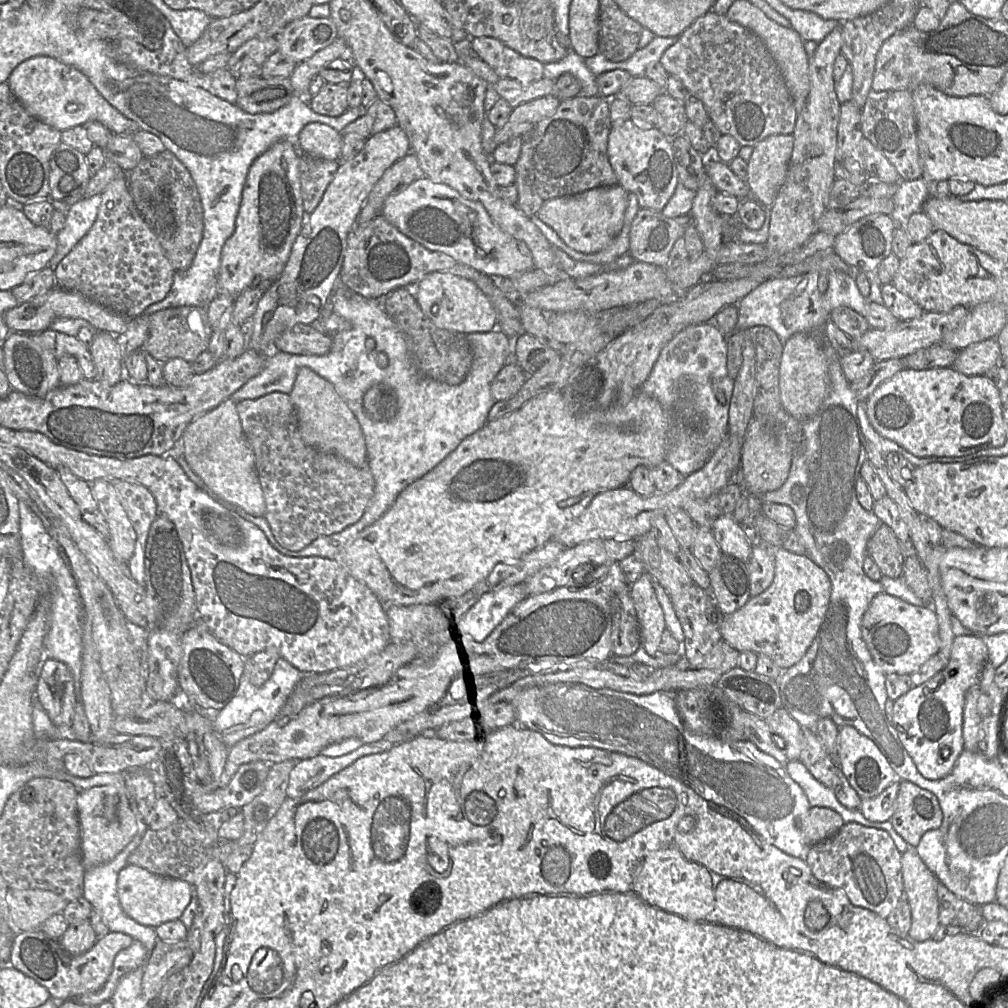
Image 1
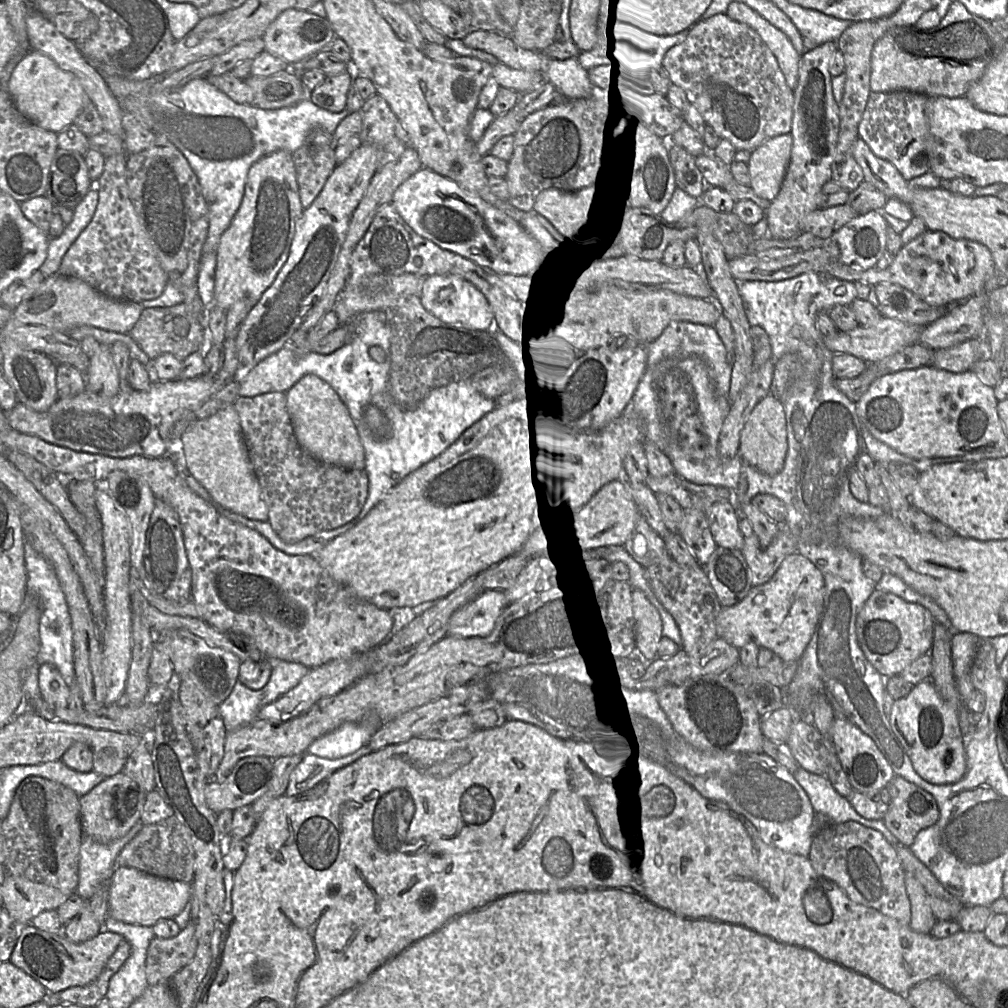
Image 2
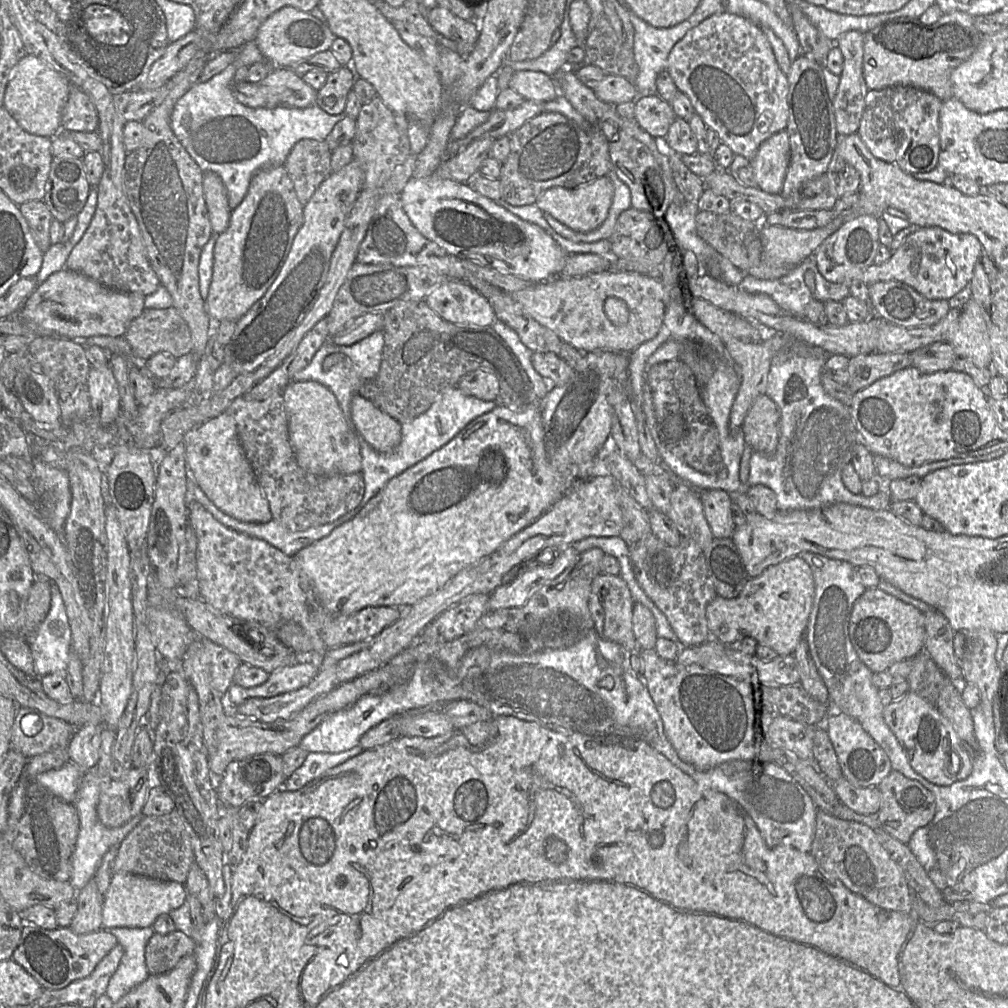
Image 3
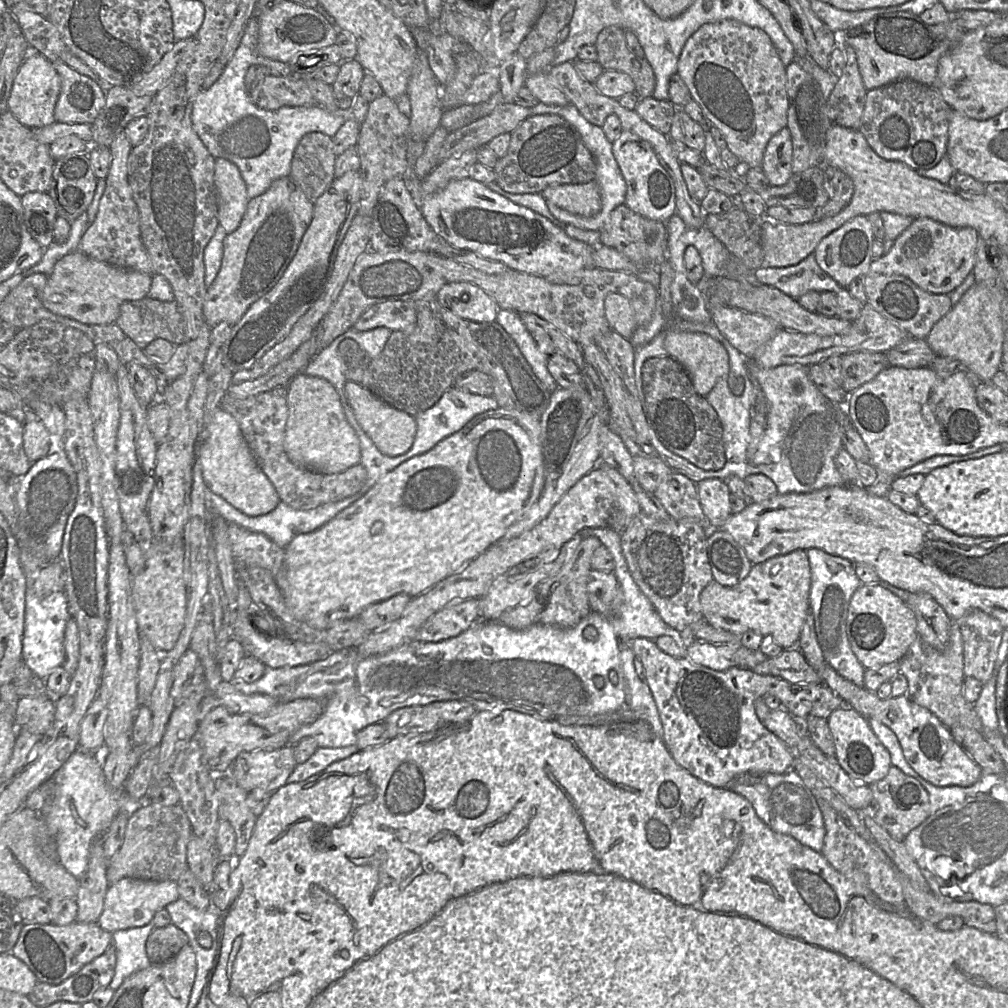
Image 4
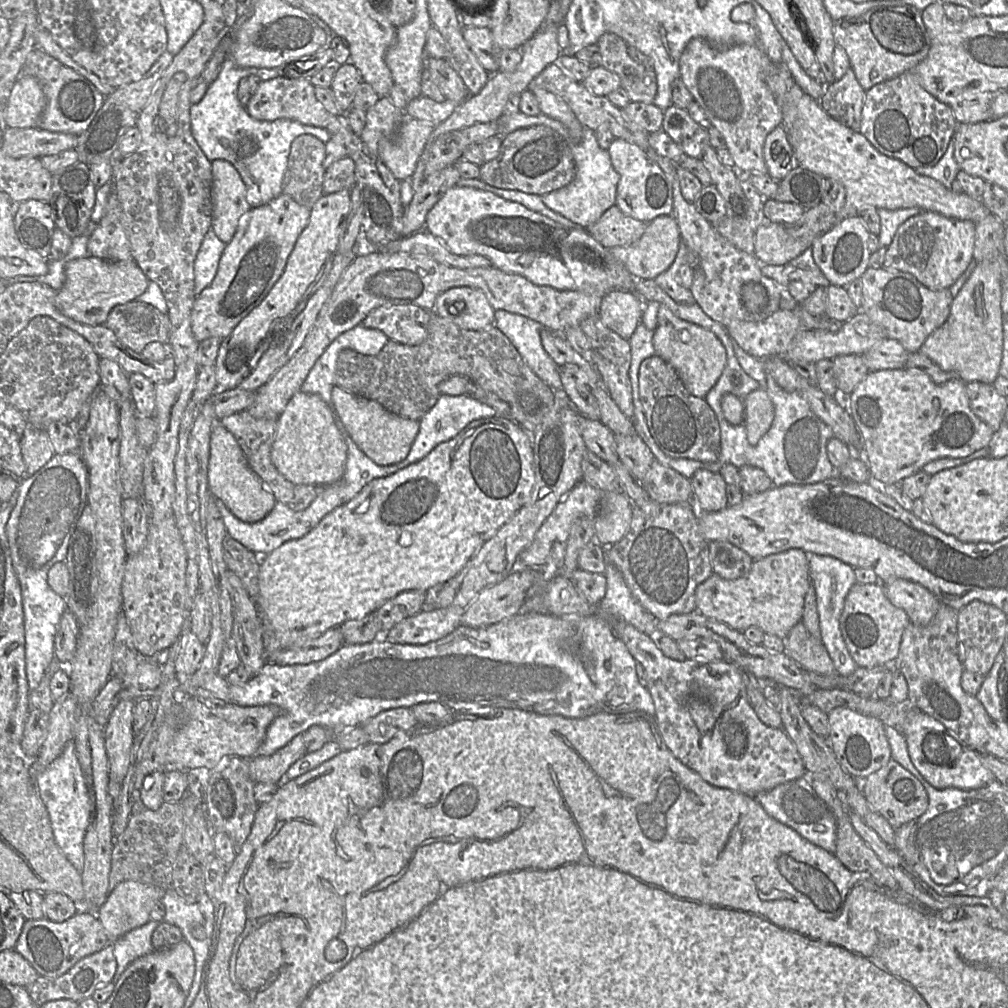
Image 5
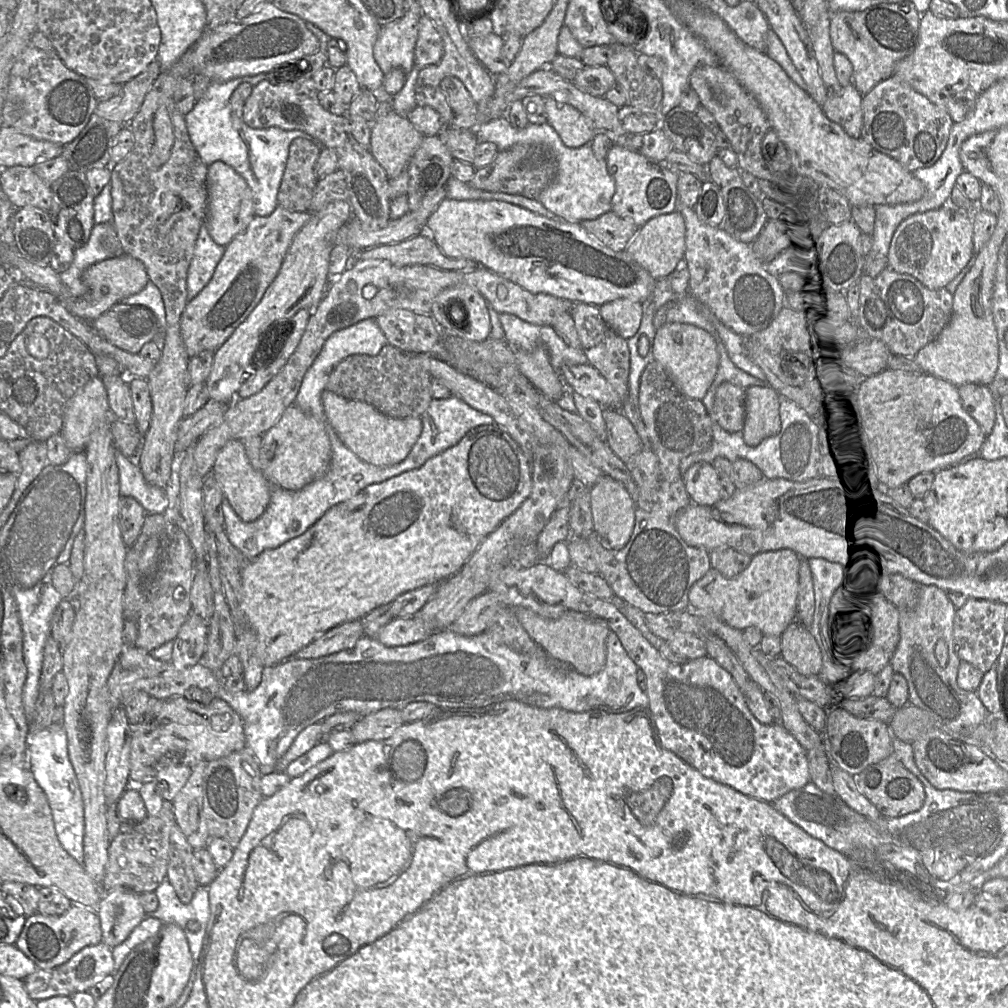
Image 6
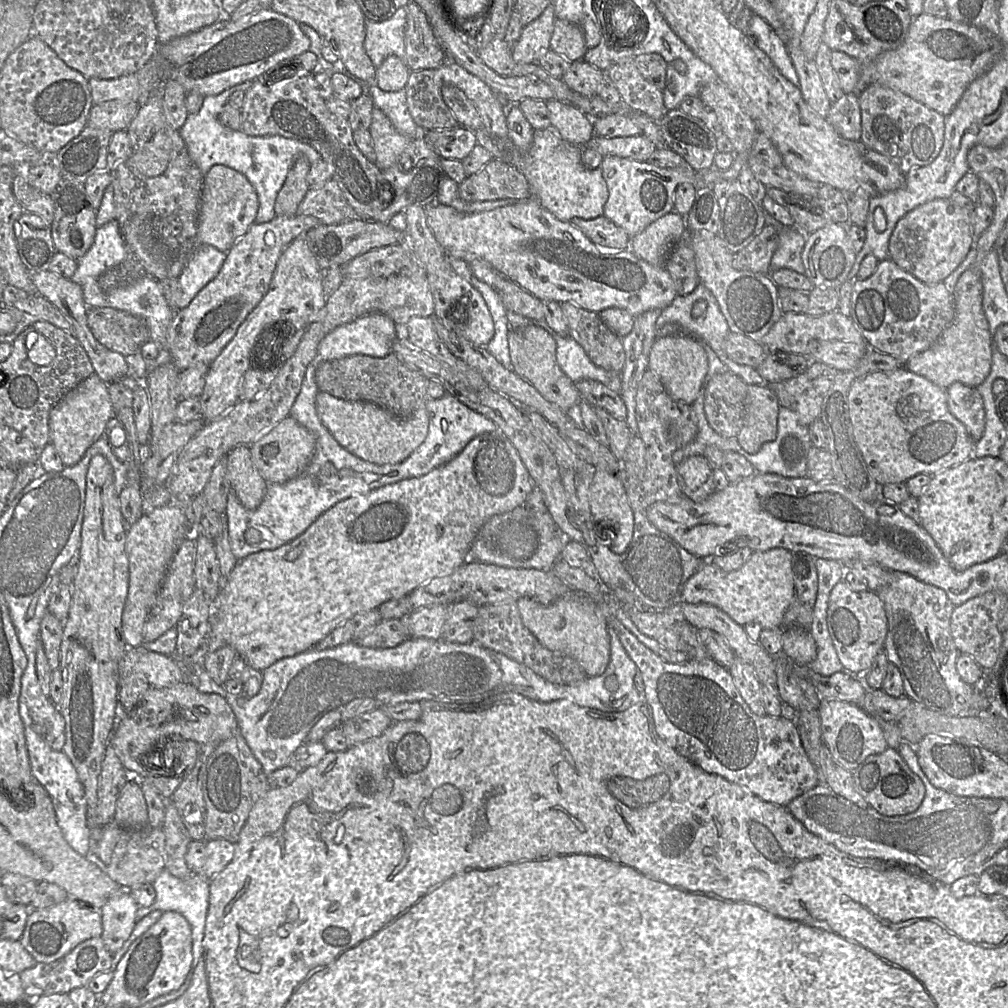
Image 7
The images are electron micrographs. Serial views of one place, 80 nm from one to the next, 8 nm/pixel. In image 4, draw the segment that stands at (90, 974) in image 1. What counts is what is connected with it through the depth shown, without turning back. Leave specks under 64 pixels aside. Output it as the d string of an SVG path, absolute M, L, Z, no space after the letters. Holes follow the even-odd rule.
M74 921L65 926L24 924L11 953L29 967L38 982L59 985L101 956L111 945L111 933L103 930L98 923Z

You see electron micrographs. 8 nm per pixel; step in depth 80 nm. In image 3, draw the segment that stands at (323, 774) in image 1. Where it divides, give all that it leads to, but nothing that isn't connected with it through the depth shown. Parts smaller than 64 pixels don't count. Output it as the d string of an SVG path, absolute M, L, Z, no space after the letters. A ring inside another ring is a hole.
M357 745L340 753L308 753L303 764L286 778L282 789L297 791L322 776L329 769L345 763L362 752L363 748Z

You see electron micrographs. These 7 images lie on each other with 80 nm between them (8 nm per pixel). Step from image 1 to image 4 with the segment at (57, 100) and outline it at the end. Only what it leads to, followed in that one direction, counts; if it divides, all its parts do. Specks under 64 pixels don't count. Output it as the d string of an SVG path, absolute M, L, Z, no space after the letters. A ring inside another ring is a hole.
M28 53L22 62L8 98L8 110L24 126L37 129L55 122L54 109L59 97L61 79L52 64L38 53Z

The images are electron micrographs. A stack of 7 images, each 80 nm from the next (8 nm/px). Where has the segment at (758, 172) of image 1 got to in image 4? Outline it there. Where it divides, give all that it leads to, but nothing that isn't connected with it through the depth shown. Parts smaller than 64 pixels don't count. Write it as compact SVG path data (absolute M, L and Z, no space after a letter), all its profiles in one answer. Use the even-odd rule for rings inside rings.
M787 127L776 133L767 143L761 170L769 186L783 186L792 176L792 141Z

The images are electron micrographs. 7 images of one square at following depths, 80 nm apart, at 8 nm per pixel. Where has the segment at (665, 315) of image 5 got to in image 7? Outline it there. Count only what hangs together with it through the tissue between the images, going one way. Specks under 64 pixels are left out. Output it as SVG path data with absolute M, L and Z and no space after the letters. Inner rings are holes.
M664 336L655 339L649 354L648 369L655 372L668 395L691 404L706 384L708 359L701 341L690 336Z

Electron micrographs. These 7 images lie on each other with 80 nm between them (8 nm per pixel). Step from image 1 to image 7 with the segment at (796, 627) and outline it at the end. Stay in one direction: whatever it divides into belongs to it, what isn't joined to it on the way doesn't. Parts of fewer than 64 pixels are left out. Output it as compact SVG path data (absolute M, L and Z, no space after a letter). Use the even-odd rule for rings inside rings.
M782 547L753 551L744 565L730 572L722 570L709 560L704 560L700 568L686 581L682 590L683 602L714 605L741 626L756 622L763 629L781 628L785 611L794 596L792 553Z

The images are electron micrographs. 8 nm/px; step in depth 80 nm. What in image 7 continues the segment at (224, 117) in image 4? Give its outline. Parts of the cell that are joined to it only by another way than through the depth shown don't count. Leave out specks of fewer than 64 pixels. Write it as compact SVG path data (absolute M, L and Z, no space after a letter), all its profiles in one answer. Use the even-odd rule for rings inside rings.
M245 81L218 95L204 97L200 110L188 115L179 132L186 144L190 158L204 176L212 166L221 164L242 173L248 179L256 190L259 200L255 223L264 223L271 221L276 216L276 197L296 158L306 157L311 166L322 158L314 148L298 140L279 135L250 136L242 130L231 130L220 123L219 116L230 96L236 91L247 91L254 81Z

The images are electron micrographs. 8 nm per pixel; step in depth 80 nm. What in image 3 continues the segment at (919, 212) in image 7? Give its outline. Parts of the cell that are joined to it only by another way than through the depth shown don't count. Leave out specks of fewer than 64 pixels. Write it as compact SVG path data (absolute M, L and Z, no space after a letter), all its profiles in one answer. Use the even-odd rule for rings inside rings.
M919 227L881 265L871 264L853 280L867 285L881 281L900 281L930 300L949 300L970 284L974 267L984 252L978 238L969 233L952 234L940 227Z

